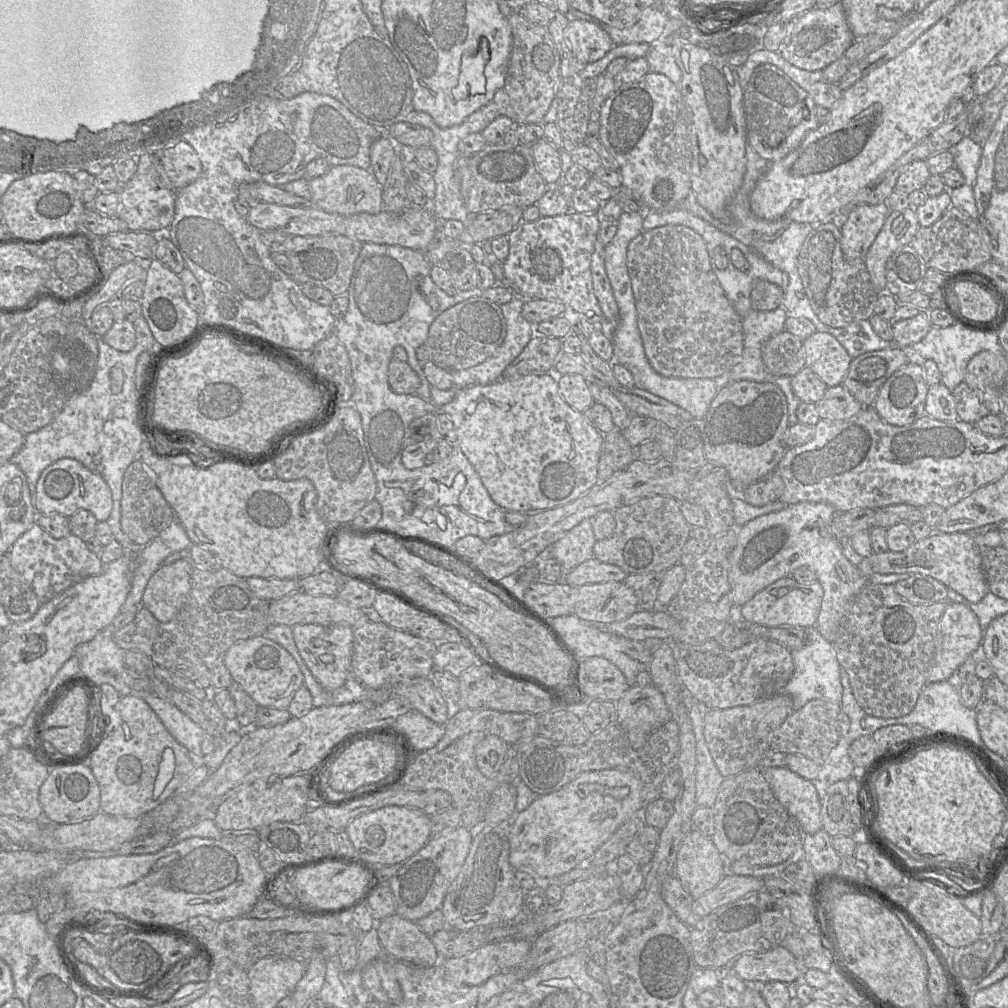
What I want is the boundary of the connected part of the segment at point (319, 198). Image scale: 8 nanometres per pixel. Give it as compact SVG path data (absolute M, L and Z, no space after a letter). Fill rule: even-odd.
M352 165L332 166L324 175L310 179L309 185L312 206L324 211L347 216L362 212L377 214L383 210L383 187L370 170Z

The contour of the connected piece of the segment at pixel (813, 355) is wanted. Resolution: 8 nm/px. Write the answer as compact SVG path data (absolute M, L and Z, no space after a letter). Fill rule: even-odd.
M816 331L803 340L806 366L828 387L841 385L852 358L831 334Z

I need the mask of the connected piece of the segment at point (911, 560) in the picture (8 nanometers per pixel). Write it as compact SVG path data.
M933 531L904 551L873 553L863 557L858 569L868 578L873 574L911 573L930 576L943 583L969 602L977 603L990 591L982 569L982 559L974 542L974 536L966 532L943 533Z

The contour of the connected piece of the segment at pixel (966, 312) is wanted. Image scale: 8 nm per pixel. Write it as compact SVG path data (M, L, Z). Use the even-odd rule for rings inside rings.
M961 281L952 287L952 291L954 304L963 316L979 321L991 320L995 316L994 298L978 284Z

